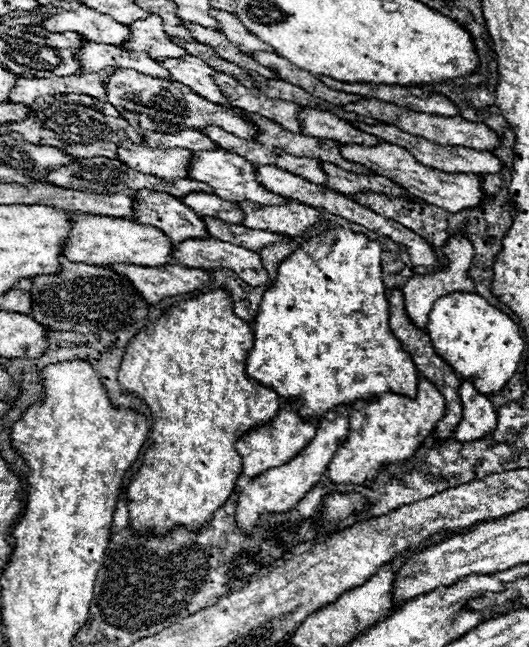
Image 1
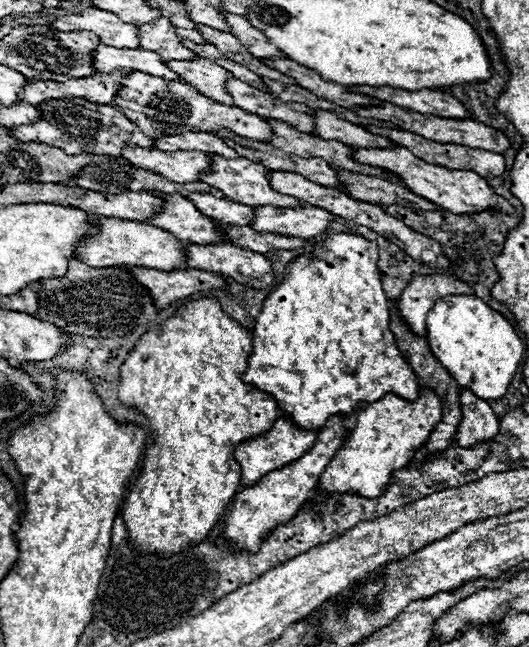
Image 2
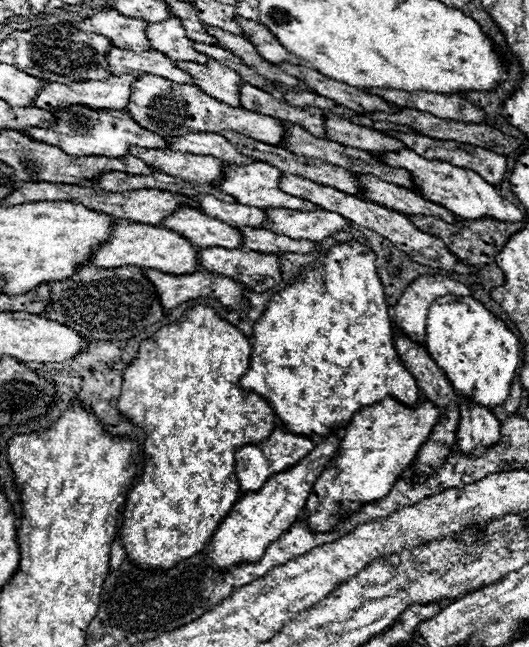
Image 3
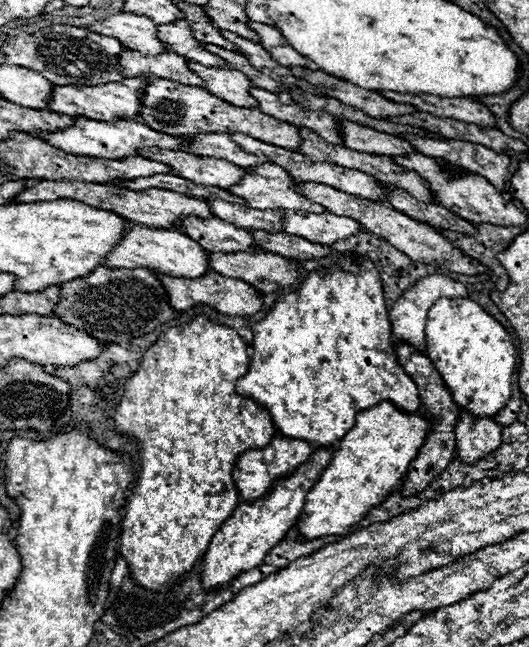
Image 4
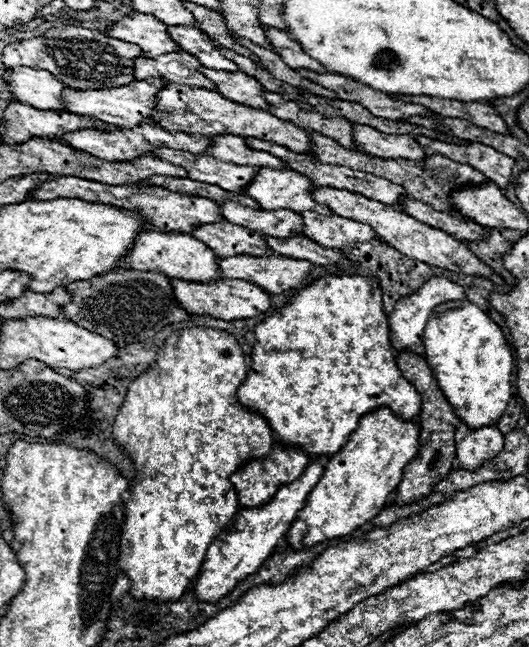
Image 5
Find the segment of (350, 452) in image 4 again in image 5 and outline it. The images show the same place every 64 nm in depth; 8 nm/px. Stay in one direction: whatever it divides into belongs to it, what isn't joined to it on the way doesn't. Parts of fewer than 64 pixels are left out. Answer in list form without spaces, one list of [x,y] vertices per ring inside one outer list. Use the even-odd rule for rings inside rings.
[[[386,406],[362,416],[340,452],[330,456],[324,476],[308,494],[304,508],[286,534],[286,542],[294,548],[310,548],[324,540],[342,538],[370,522],[394,498],[404,466],[420,448],[418,438],[420,424],[416,420],[402,420]]]

